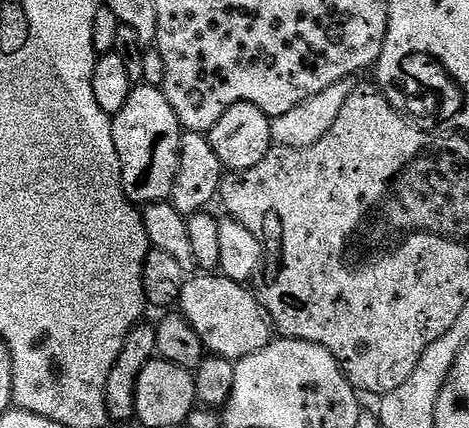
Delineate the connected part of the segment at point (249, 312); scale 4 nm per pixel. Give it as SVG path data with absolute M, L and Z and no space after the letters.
M199 273L196 276L196 279L188 278L184 282L177 307L212 356L238 361L271 343L271 320L254 290L226 279L221 273Z

